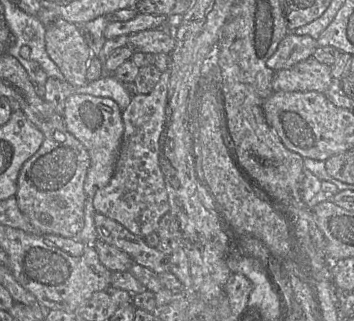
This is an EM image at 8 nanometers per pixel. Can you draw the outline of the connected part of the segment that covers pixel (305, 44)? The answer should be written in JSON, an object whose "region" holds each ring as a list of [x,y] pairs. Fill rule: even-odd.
{"region":[[[289,32],[267,60],[266,65],[275,72],[288,69],[313,56],[317,48],[317,42],[311,36],[297,36]]]}

